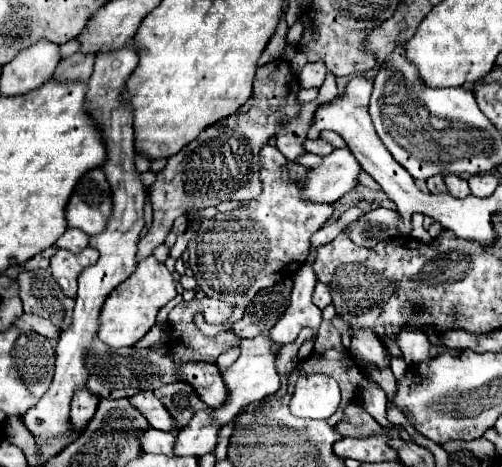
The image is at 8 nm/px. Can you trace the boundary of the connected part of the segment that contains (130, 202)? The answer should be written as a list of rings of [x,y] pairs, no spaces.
[[[129,39],[121,49],[103,51],[95,59],[95,71],[87,83],[89,87],[89,103],[93,109],[93,115],[103,129],[105,145],[107,145],[107,161],[103,165],[103,173],[107,175],[113,191],[113,215],[105,227],[103,233],[89,239],[89,247],[97,249],[101,253],[99,261],[91,267],[87,267],[79,275],[79,291],[75,297],[75,309],[73,309],[73,323],[69,329],[61,331],[59,343],[55,347],[55,377],[47,393],[41,397],[41,401],[29,409],[23,415],[23,425],[31,431],[31,435],[41,441],[41,445],[47,445],[55,437],[65,437],[69,429],[69,407],[73,393],[77,389],[85,387],[85,381],[89,379],[89,365],[87,365],[87,353],[89,347],[99,331],[99,313],[109,297],[109,293],[121,285],[137,267],[137,241],[139,233],[145,227],[143,221],[143,207],[147,201],[147,187],[141,181],[141,173],[135,169],[135,129],[133,129],[133,107],[123,97],[127,79],[133,73],[133,69],[139,63],[139,51],[135,45],[135,39]]]

